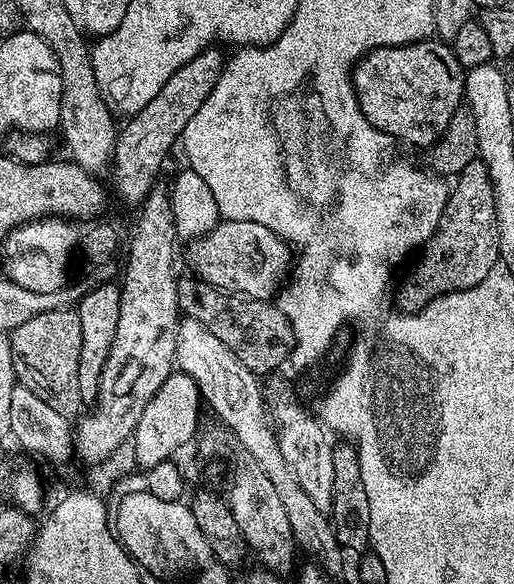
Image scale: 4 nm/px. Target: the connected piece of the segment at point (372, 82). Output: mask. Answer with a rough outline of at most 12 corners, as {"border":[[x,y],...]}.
{"border":[[429,38],[365,52],[362,114],[427,150],[462,106],[466,69]]}

